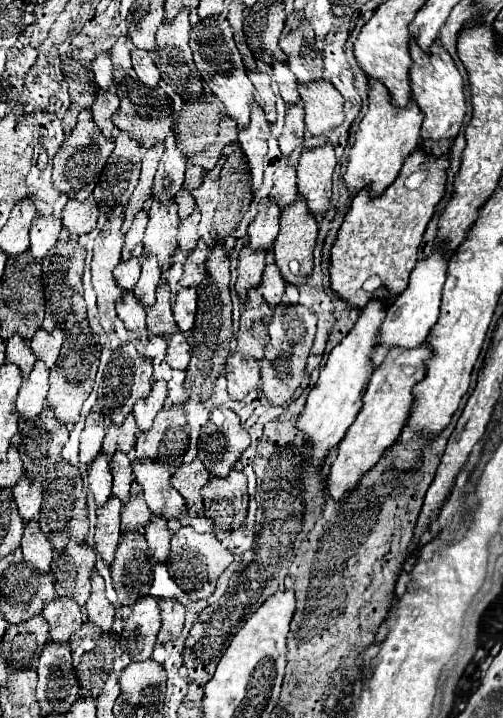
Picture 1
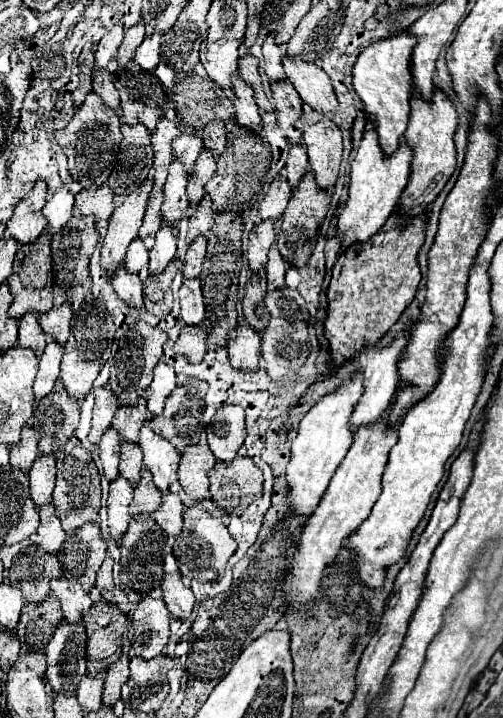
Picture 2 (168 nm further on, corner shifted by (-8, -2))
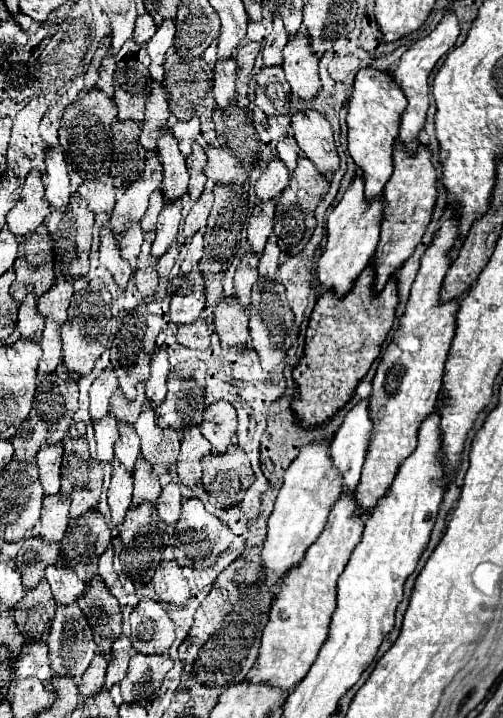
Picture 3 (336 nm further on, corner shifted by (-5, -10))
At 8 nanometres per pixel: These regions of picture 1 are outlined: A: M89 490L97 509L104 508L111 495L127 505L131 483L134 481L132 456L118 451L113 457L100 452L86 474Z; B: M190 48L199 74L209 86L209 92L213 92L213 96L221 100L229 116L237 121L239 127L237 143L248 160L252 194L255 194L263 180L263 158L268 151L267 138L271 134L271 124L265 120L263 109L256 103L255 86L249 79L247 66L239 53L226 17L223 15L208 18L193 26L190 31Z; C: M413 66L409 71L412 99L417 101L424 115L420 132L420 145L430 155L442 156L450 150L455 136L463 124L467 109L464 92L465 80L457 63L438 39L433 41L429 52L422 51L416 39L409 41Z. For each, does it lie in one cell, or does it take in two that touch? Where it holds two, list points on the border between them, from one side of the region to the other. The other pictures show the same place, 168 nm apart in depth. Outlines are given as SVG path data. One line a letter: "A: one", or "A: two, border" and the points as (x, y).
A: two, border (112, 457), (109, 460), (112, 494)
B: two, border (255, 103), (250, 107), (248, 123), (239, 128)
C: one

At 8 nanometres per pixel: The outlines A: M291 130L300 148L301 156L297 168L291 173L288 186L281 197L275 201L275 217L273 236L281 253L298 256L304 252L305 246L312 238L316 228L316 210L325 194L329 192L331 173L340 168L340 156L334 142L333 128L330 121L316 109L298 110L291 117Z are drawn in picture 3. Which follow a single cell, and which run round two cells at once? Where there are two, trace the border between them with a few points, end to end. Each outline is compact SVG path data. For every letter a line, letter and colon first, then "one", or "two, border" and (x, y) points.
A: two, border (301, 154), (311, 161), (319, 173), (329, 176)

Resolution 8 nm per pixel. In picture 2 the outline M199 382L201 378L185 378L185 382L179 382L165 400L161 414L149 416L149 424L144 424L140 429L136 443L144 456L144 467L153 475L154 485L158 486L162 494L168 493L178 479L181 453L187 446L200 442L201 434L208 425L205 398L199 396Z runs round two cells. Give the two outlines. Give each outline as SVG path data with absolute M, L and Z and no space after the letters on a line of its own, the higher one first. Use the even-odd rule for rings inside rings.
M185 378L185 382L179 382L165 400L161 414L149 416L149 425L153 427L153 431L167 438L180 453L183 453L187 446L199 443L201 434L208 425L205 418L205 398L199 396L199 382L201 378Z
M144 424L136 442L144 456L144 467L153 475L154 485L162 494L170 491L171 485L178 479L181 453L168 439L153 431L153 427Z

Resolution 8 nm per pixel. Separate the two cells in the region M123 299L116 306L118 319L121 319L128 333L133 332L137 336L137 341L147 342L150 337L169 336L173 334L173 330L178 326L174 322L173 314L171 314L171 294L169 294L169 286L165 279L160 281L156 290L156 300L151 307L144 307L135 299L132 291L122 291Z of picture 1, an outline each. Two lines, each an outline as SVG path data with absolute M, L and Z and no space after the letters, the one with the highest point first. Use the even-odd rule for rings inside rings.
M165 279L160 281L156 290L156 300L146 307L146 328L150 337L169 336L178 326L171 314L171 294Z
M122 291L123 299L116 306L118 319L121 319L128 333L133 332L137 341L147 342L150 336L146 328L146 307L135 299L132 291Z

